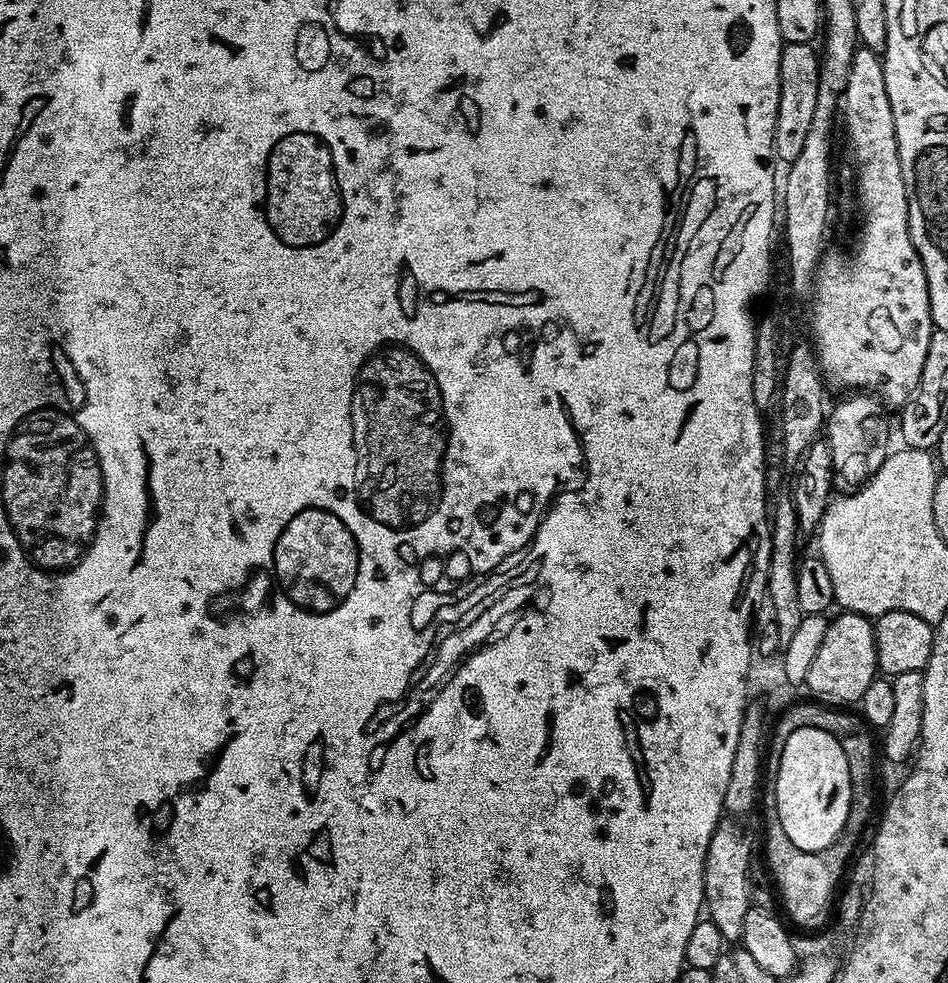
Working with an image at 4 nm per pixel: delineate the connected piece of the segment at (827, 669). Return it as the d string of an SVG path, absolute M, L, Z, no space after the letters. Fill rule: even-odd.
M841 611L839 615L829 619L826 639L814 657L814 663L810 665L806 688L825 706L856 706L859 705L862 693L870 687L870 682L878 679L874 642L876 629L869 617L858 612Z

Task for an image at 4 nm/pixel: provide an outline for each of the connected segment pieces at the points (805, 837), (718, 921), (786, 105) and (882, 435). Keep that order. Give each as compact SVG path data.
M799 728L786 738L780 765L774 770L774 803L786 838L798 850L826 850L840 837L852 801L850 766L846 754L831 732L821 728Z
M728 818L721 819L710 838L710 846L704 863L706 916L714 922L714 926L718 926L718 930L722 930L724 939L728 942L740 941L746 914L754 904L751 894L748 893L748 867L752 864L752 848L748 845L743 830L736 824L739 823Z
M784 44L780 50L780 97L778 118L774 122L775 159L792 164L802 151L810 121L814 119L814 106L818 103L818 82L820 81L820 57L812 44Z
M856 390L845 400L840 400L836 405L831 405L826 416L826 442L830 446L832 455L832 483L840 490L855 490L861 488L866 481L878 471L890 455L888 448L888 420L884 417L886 405L879 395L868 390Z

